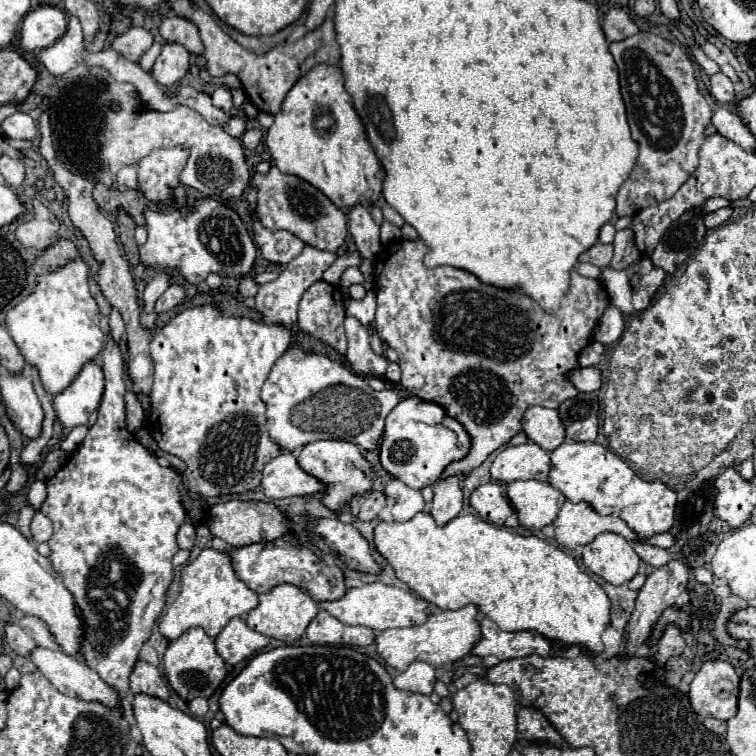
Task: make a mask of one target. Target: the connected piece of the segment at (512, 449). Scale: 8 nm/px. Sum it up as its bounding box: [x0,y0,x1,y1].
[490,442,550,482]

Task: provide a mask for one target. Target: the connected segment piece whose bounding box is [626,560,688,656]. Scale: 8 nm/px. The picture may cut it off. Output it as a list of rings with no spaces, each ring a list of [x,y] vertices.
[[[672,560],[668,564],[664,564],[662,568],[656,568],[644,582],[644,586],[640,588],[638,592],[638,598],[636,598],[636,608],[630,616],[630,622],[628,622],[628,642],[626,642],[626,656],[634,656],[636,650],[644,644],[644,640],[650,636],[652,632],[652,626],[656,624],[656,620],[660,618],[662,610],[668,608],[670,604],[674,604],[674,600],[686,590],[688,586],[688,568],[678,562],[678,560]]]

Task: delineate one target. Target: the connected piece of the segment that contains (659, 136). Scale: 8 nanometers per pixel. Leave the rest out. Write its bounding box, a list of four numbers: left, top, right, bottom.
[610,32,712,216]

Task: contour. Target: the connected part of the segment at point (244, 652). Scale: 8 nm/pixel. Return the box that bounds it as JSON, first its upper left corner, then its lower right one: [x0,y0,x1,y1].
[214,618,270,666]

